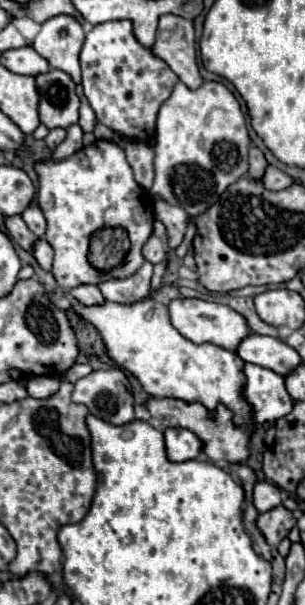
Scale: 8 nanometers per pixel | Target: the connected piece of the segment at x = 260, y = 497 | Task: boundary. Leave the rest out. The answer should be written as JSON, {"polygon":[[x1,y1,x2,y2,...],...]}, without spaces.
{"polygon":[[259,481,253,491,253,501,255,501,257,511,265,513,265,511,271,511,273,507,281,505,283,497,281,497,279,487,275,487,273,483,267,483,267,481]]}

